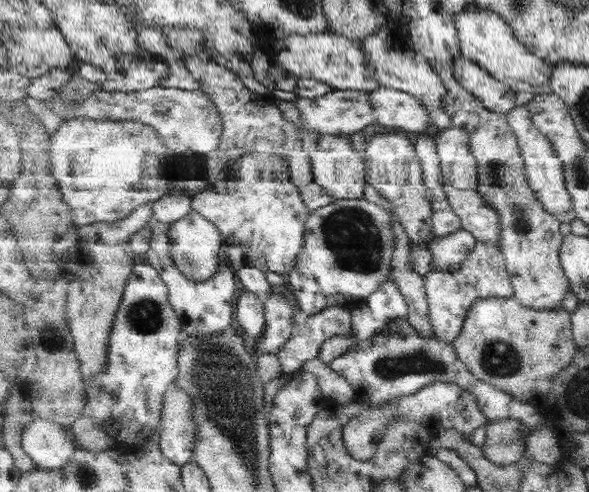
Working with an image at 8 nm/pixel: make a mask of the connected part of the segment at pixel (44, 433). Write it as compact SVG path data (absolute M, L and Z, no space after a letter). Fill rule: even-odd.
M36 417L23 428L21 447L37 468L59 470L72 460L79 448L58 422Z

